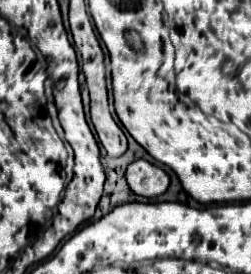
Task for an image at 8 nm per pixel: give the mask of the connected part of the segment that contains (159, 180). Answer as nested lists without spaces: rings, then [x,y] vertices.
[[[145,159],[133,161],[127,167],[125,177],[127,177],[127,183],[135,195],[149,197],[149,199],[165,193],[169,187],[169,175],[161,167],[149,163]]]

